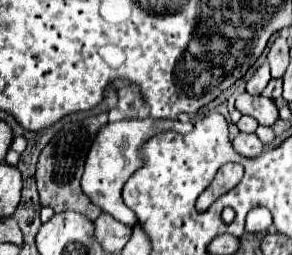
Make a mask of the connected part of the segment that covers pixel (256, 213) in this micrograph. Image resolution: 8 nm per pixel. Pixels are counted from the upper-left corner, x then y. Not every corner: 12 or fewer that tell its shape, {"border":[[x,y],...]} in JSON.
{"border":[[252,208],[246,232],[268,232],[272,216],[268,208]]}

